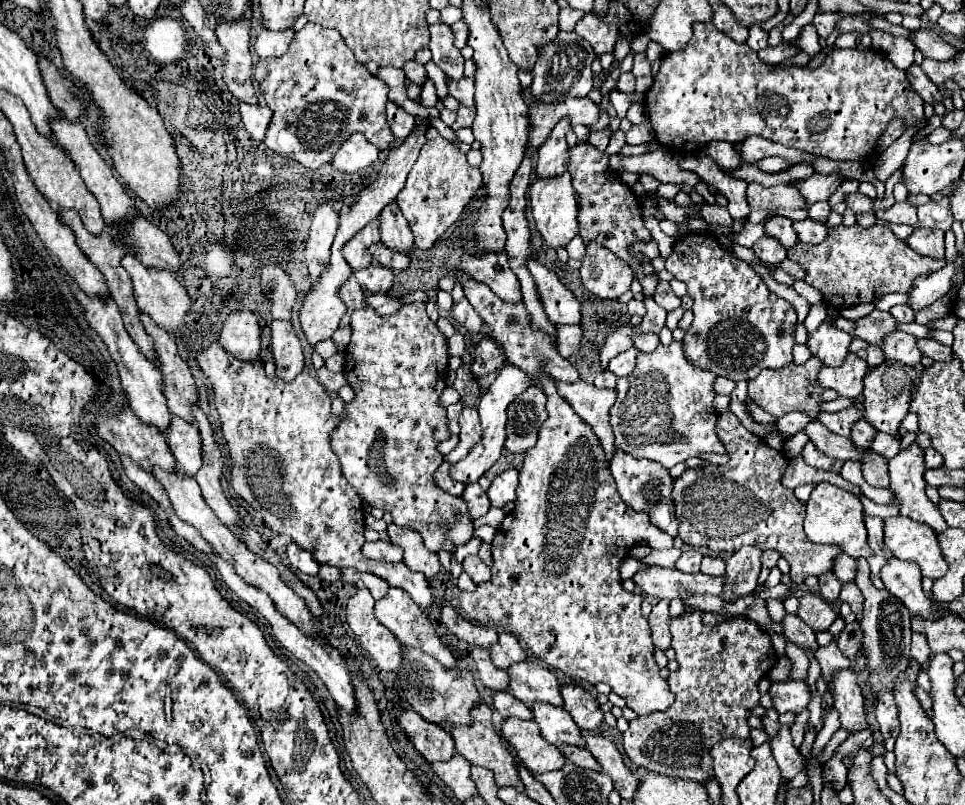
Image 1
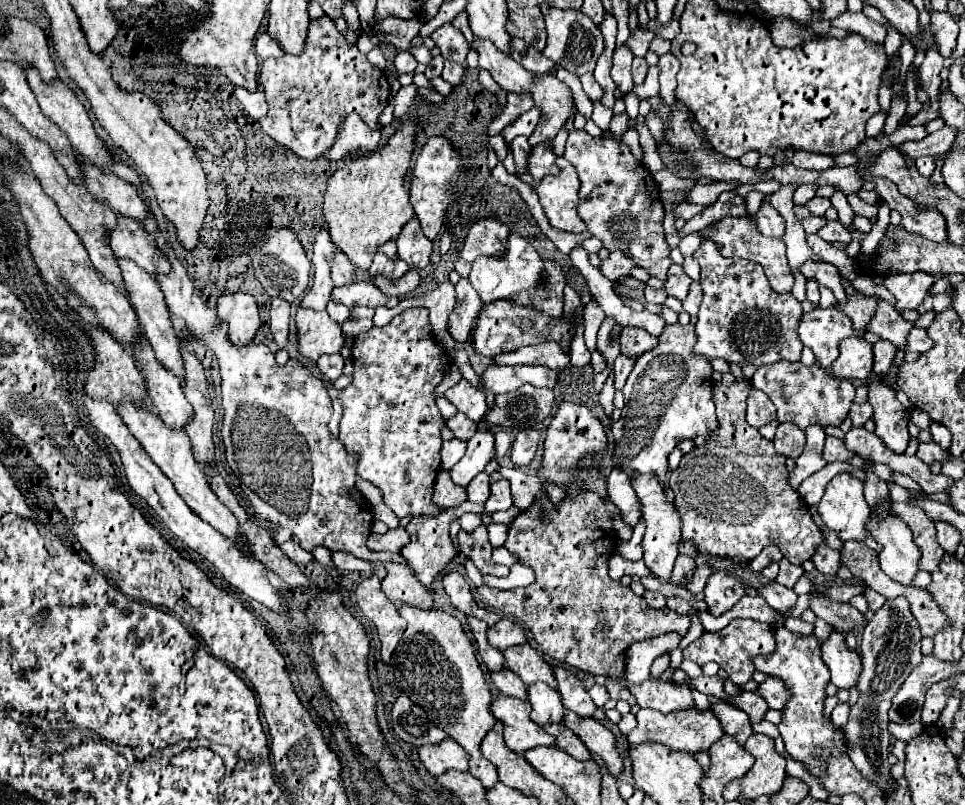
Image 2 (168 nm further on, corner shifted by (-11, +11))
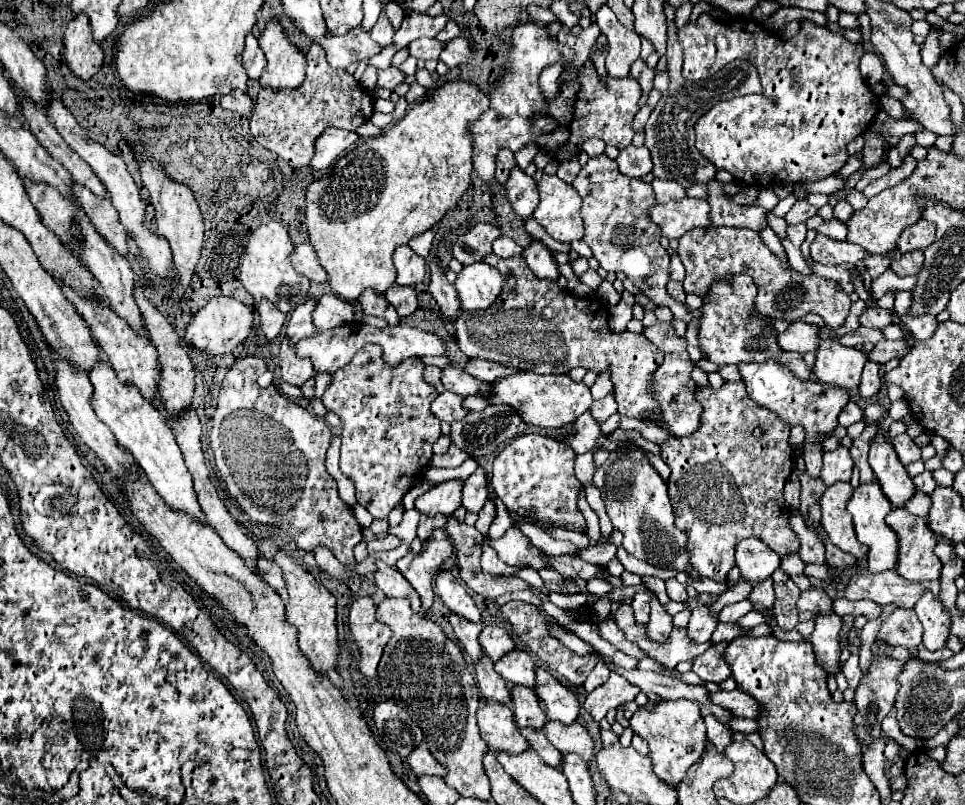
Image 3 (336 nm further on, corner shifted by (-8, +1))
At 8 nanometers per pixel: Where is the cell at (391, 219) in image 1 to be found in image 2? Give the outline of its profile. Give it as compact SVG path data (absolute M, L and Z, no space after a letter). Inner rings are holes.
M416 216L408 224L404 224L402 232L396 238L396 244L400 258L406 260L412 268L424 268L428 264L428 258L432 254L432 242L422 234Z

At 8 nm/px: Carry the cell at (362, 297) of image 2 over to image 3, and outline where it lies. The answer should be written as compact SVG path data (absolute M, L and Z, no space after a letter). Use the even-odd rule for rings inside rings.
M325 294L319 300L315 300L313 324L319 330L337 328L341 324L351 324L351 322L353 322L353 306L351 306L351 302L339 300L335 294Z

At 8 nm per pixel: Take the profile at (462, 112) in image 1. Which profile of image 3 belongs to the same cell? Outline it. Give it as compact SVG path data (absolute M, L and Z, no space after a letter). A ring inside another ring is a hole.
M419 38L407 46L409 54L417 60L439 60L439 54L443 50L443 44L437 38Z

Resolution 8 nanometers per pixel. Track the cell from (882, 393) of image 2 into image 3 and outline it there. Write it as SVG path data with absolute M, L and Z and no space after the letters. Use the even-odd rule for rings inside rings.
M877 434L877 438L871 444L869 464L887 500L897 508L903 508L907 500L913 498L917 488L909 478L905 466L895 456L895 450L891 448L891 444L885 442L881 434Z

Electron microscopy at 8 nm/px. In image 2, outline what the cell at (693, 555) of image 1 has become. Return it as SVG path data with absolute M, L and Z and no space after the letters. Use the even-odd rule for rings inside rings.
M678 556L676 558L676 564L674 564L674 572L672 572L672 582L674 584L682 584L682 578L688 574L688 572L694 572L696 568L696 560L692 556Z

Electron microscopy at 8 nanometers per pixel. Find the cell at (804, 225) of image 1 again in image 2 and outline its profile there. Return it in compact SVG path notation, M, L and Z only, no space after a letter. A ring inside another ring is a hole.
M828 220L826 226L818 230L818 236L826 242L846 242L846 244L850 244L850 240L852 240L850 232L838 220L834 220L834 222Z

